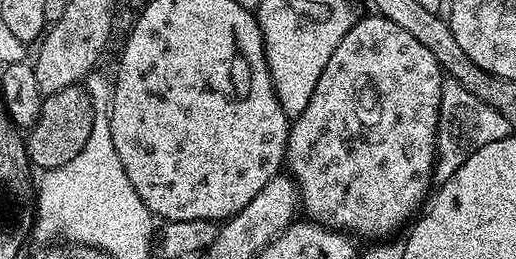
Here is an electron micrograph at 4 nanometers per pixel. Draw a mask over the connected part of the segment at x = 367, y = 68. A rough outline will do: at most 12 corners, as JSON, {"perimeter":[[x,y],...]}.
{"perimeter":[[390,19],[334,47],[284,159],[325,229],[391,238],[446,77]]}

